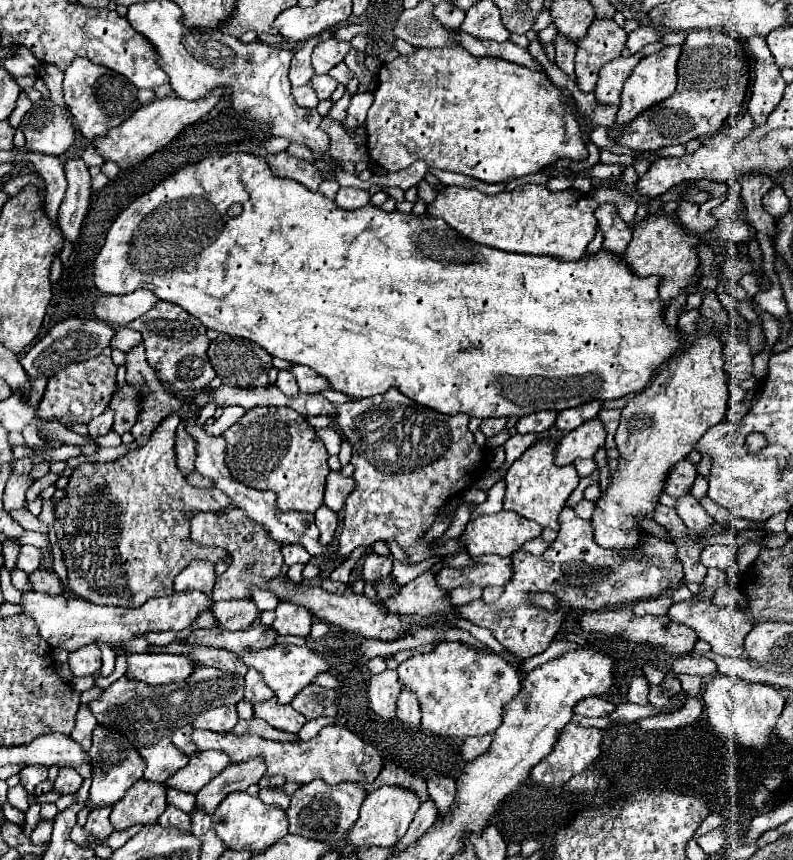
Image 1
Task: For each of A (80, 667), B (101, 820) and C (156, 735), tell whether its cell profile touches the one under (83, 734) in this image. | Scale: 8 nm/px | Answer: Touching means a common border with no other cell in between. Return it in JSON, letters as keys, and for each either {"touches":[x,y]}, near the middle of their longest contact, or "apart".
{"A":"apart","B":"apart","C":{"touches":[92,713]}}

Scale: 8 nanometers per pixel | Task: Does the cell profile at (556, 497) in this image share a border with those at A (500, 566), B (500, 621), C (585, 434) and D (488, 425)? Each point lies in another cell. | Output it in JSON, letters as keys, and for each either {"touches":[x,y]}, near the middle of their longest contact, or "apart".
{"A":"apart","B":{"touches":[558,519]},"C":{"touches":[554,458]},"D":"apart"}

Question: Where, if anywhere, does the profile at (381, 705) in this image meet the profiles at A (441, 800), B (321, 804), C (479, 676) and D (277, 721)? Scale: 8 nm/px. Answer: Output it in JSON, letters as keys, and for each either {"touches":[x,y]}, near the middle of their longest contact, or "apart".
{"A":"apart","B":"apart","C":{"touches":[398,679]},"D":"apart"}

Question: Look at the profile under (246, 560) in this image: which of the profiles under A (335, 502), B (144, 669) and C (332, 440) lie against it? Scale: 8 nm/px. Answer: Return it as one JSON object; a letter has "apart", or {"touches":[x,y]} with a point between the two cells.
{"A":"apart","B":"apart","C":"apart"}

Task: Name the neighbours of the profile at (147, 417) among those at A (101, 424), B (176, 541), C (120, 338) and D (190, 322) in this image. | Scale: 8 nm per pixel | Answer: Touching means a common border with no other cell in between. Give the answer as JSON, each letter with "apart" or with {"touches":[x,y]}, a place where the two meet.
{"A":"apart","B":{"touches":[158,425]},"C":{"touches":[132,348]},"D":{"touches":[150,365]}}

